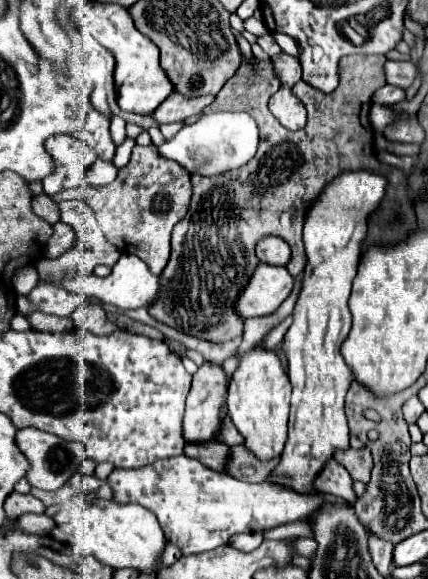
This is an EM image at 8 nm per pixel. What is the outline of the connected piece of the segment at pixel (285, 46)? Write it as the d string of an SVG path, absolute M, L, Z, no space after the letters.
M273 31L271 33L273 37L275 37L275 41L281 45L281 49L285 51L285 53L289 53L289 55L299 55L299 47L297 47L297 43L295 43L295 39L291 39L289 35L283 35L283 33L277 33L277 31Z

